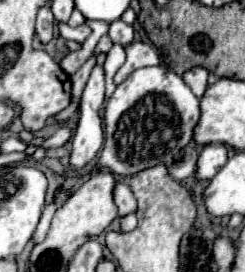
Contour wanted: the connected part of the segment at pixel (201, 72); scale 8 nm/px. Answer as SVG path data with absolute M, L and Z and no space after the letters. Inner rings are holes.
M194 67L194 69L184 73L184 81L196 97L202 97L206 87L208 87L208 71L204 67Z

